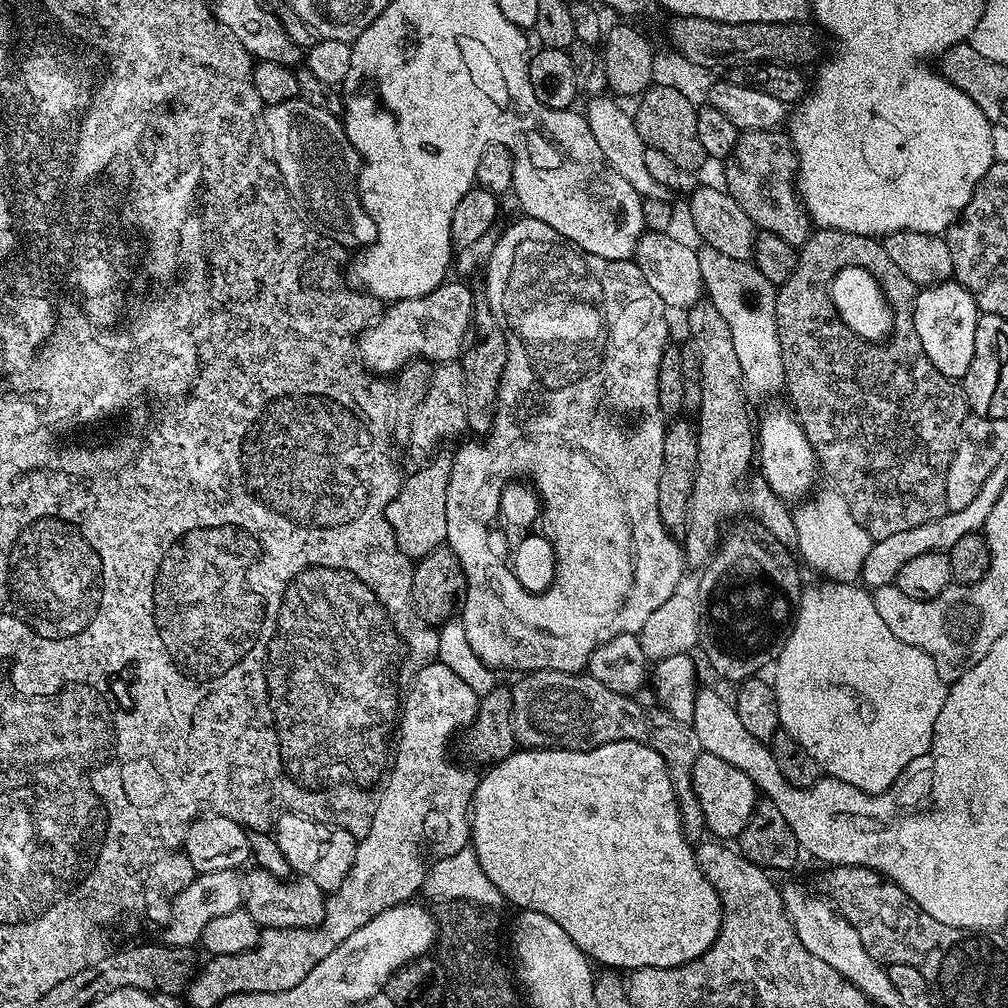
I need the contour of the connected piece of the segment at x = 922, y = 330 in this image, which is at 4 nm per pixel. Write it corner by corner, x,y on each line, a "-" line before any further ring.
958,283
932,284
928,288
921,288
917,291
914,306
914,330
918,330
922,350
926,350
926,358
934,362
934,366
943,376
949,376
957,382
963,381
966,370
970,370
970,358
974,358
974,326
977,315
978,309
974,298

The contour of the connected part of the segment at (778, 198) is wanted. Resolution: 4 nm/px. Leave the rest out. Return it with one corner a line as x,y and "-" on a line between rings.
783,131
740,132
722,166
723,187
734,198
734,202
746,210
753,226
761,232
778,235
792,245
807,245
810,221
798,195
796,153

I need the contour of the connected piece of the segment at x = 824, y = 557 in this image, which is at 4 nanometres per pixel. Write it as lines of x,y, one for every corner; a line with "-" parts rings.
818,492
811,497
812,504
805,508
795,509
796,518
796,543
798,556
805,564
816,572
821,572
821,577
832,582
852,582
859,577
860,570
866,562
866,554
870,554
874,543
872,535
858,522
854,522
854,514
846,504
840,504
836,496
821,496

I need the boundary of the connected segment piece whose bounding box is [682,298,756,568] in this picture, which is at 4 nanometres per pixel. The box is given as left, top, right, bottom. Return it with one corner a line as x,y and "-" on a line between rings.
707,298
695,302
687,309
686,315
692,338
690,342
700,360
702,402
696,415
698,466
688,507
688,526
682,537
682,552
687,563
689,561
700,568
712,558
719,545
722,520
743,509
744,492
741,484
747,477
750,460
752,458
753,461
756,452
756,436
744,406
746,385
738,354
735,353
730,326

